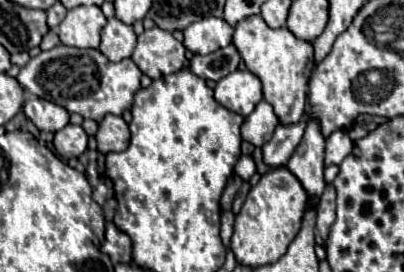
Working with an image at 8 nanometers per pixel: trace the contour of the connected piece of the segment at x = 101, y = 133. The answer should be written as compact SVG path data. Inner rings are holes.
M106 115L96 133L96 141L98 141L98 151L104 155L112 151L124 151L130 143L130 131L126 121L116 115Z

